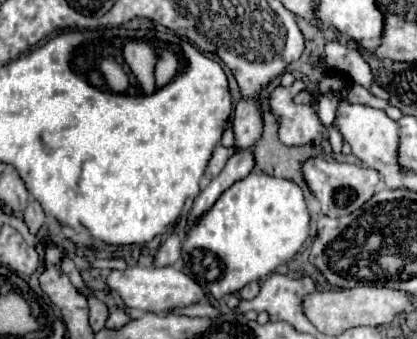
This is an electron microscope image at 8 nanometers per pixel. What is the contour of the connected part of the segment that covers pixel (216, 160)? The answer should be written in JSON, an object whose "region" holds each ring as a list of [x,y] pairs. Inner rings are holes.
{"region":[[[218,144],[218,146],[214,148],[214,152],[212,152],[210,160],[208,160],[208,166],[206,166],[206,174],[204,174],[204,176],[206,176],[208,180],[216,178],[216,176],[220,174],[220,170],[226,166],[226,160],[228,160],[228,156],[230,156],[230,150]]]}

